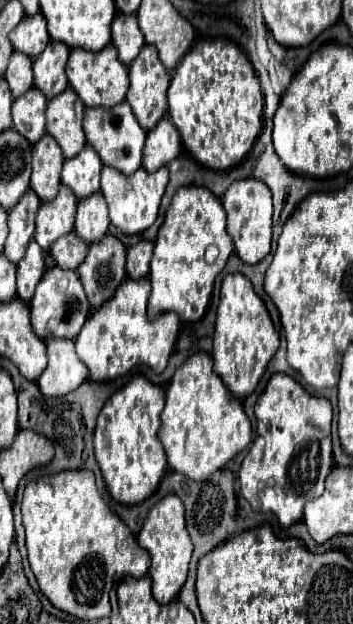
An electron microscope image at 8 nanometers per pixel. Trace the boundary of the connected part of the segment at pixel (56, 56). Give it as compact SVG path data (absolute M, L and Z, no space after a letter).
M50 42L46 50L34 60L34 86L46 94L46 98L54 98L62 90L66 90L66 62L70 48L62 42Z

